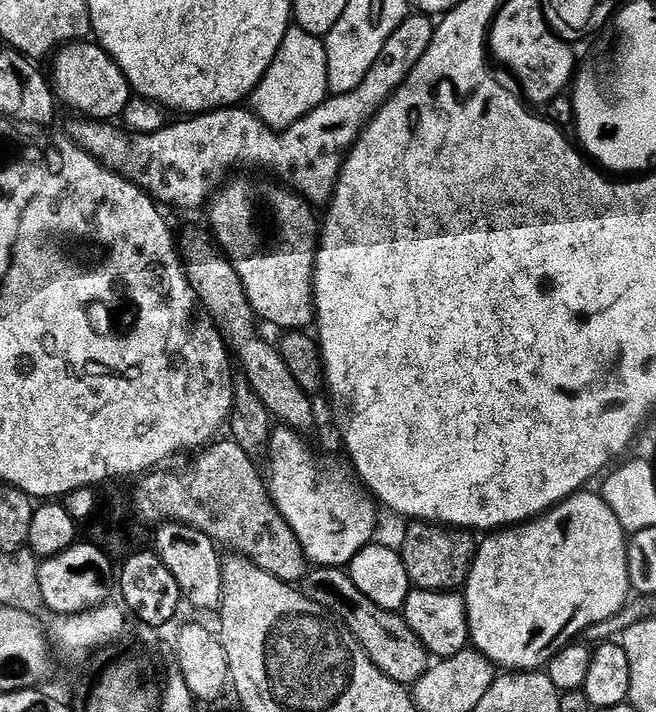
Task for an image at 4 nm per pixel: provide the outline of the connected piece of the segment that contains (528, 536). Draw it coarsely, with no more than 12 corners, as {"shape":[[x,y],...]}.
{"shape":[[577,492],[481,539],[462,588],[497,669],[535,672],[633,591]]}

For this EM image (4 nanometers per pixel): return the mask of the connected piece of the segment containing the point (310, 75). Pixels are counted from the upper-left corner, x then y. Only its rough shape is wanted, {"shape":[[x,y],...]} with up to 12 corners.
{"shape":[[292,26],[250,108],[283,130],[329,95],[324,40]]}

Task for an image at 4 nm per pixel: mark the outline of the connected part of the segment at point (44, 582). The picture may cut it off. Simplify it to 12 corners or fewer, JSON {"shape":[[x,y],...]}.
{"shape":[[91,542],[38,570],[45,609],[75,616],[114,592],[114,564]]}

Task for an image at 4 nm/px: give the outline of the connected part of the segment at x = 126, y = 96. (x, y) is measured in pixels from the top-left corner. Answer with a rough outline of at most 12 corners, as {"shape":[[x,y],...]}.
{"shape":[[95,42],[51,57],[61,105],[92,122],[123,117],[134,93]]}

